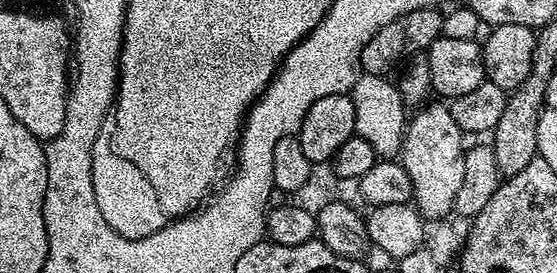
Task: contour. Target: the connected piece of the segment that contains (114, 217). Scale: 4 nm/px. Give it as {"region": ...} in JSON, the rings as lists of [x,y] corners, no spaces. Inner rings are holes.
{"region":[[[97,140],[91,150],[91,181],[94,187],[94,198],[98,210],[106,224],[118,235],[128,240],[140,240],[164,228],[168,217],[162,210],[158,194],[150,185],[142,170],[123,158],[107,140]]]}

